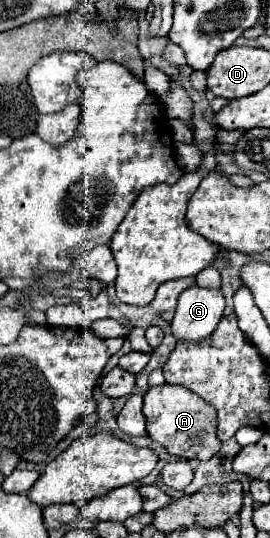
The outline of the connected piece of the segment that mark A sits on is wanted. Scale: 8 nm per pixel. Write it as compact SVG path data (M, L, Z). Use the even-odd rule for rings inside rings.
M164 384L148 388L144 396L144 416L146 416L146 434L158 444L162 444L176 458L210 460L220 450L220 440L216 436L218 416L214 406L210 406L184 386Z

